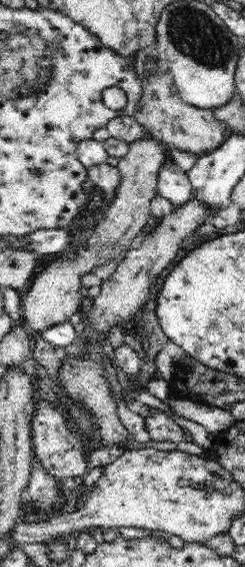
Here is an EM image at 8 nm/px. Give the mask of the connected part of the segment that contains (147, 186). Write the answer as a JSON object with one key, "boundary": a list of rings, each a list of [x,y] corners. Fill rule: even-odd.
{"boundary":[[[145,130],[145,138],[129,143],[129,153],[119,160],[121,182],[116,194],[103,218],[87,236],[87,242],[80,251],[66,252],[60,258],[49,261],[47,267],[34,278],[31,288],[26,293],[21,318],[32,335],[38,336],[42,330],[54,324],[69,321],[70,316],[79,312],[82,304],[79,293],[79,288],[82,287],[81,276],[93,272],[93,268],[97,266],[113,262],[123,250],[129,250],[133,238],[137,238],[139,232],[146,230],[153,222],[150,202],[158,194],[159,171],[170,161],[167,150],[159,141],[159,138]]]}

